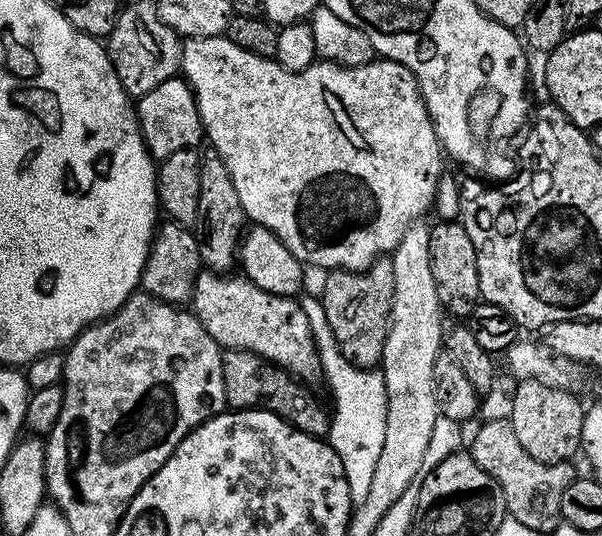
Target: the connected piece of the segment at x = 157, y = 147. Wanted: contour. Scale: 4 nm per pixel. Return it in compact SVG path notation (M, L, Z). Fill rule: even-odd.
M175 76L164 80L164 84L156 84L152 92L137 99L136 113L138 126L142 129L142 139L145 140L150 155L156 160L172 156L172 152L197 147L197 142L203 141L204 131L198 101L194 98L194 89L185 77Z

